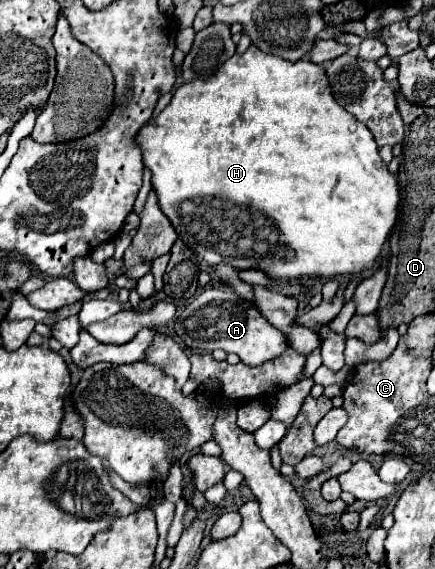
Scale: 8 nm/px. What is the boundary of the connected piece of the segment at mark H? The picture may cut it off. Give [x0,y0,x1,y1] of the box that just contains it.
[136,45,398,281]

